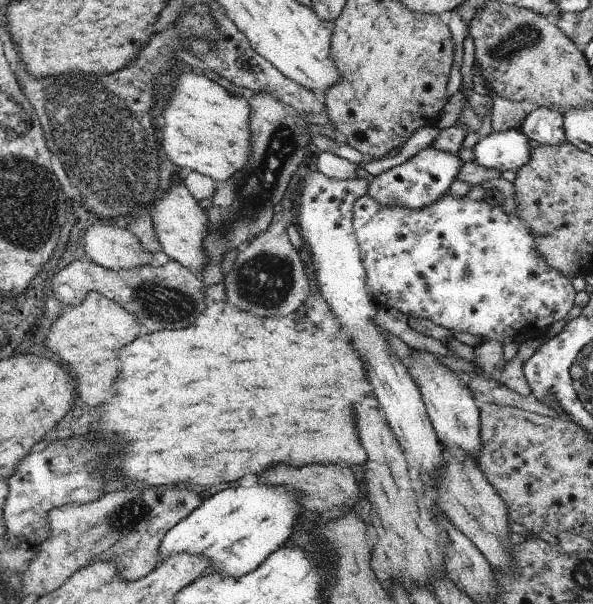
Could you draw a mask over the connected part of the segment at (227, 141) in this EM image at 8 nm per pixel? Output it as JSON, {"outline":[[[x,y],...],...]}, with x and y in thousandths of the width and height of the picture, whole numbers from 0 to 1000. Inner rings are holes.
{"outline":[[[334,118],[314,119],[295,137],[295,151],[278,174],[268,230],[285,263],[302,276],[324,280],[359,295],[366,303],[378,301],[418,273],[425,260],[425,224],[422,219],[420,169],[406,157],[390,157],[366,136]]]}

